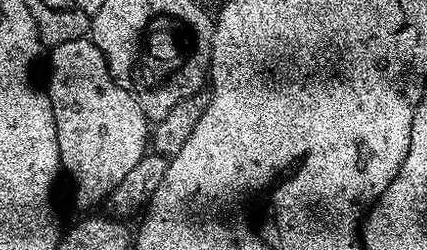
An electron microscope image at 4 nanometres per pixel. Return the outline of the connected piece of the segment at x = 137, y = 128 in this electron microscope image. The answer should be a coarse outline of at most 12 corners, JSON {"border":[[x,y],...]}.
{"border":[[91,38],[51,50],[46,94],[77,201],[149,150],[139,98]]}

